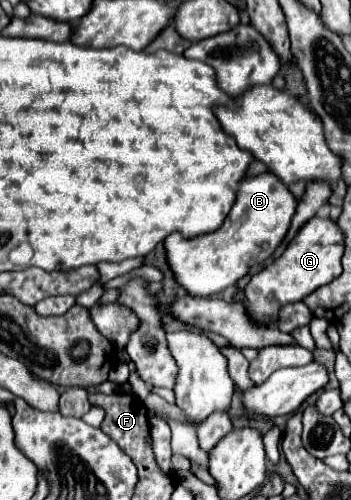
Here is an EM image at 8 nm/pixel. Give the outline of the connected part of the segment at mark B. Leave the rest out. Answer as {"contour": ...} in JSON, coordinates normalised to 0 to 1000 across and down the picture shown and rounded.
{"contour":[[[775,346],[701,354],[684,366],[661,422],[621,462],[547,478],[524,478],[513,466],[490,466],[467,482],[473,522],[496,546],[496,558],[547,594],[593,594],[638,582],[655,570],[672,570],[678,558],[712,546],[724,522],[741,530],[786,502],[786,494],[815,474],[838,422],[838,390]]]}

